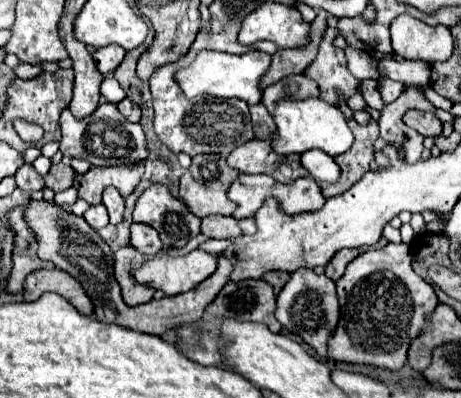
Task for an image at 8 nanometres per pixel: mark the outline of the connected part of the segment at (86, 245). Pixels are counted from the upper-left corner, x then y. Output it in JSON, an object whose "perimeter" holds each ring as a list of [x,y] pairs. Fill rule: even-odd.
{"perimeter":[[[29,202],[23,210],[23,216],[29,224],[29,228],[35,232],[37,244],[39,244],[39,258],[41,260],[49,260],[53,262],[59,270],[71,274],[75,280],[79,280],[87,292],[87,296],[91,296],[93,308],[95,308],[95,318],[99,322],[107,322],[107,324],[119,324],[123,328],[131,328],[137,332],[149,332],[149,334],[163,334],[167,330],[179,328],[181,324],[193,324],[197,320],[203,318],[203,312],[207,308],[207,304],[219,294],[219,290],[229,282],[229,274],[233,264],[225,258],[225,256],[217,256],[219,264],[217,270],[197,288],[173,296],[173,298],[161,298],[161,300],[151,300],[147,306],[127,306],[119,294],[119,284],[115,278],[111,278],[113,274],[113,252],[109,250],[109,246],[103,242],[103,238],[99,236],[97,230],[93,230],[85,218],[75,216],[73,212],[69,212],[65,206],[59,206],[55,202]]]}

